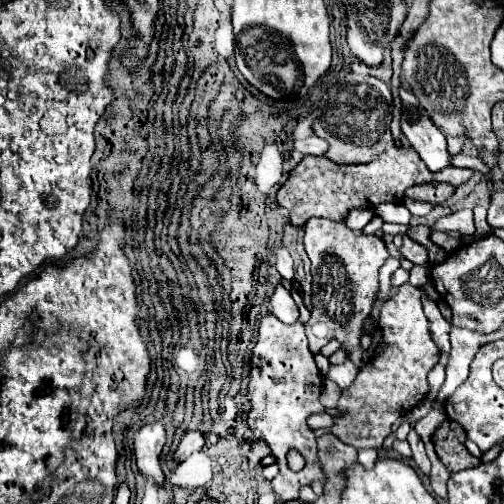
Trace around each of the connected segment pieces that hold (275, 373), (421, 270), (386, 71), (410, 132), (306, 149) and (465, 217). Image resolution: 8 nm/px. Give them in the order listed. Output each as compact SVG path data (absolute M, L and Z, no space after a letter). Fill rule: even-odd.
M273 314L263 316L259 326L259 338L253 348L251 358L251 376L247 398L251 402L249 428L259 430L271 454L277 458L279 474L271 480L273 492L283 500L297 500L301 486L311 486L313 482L325 482L325 472L317 454L315 434L307 424L311 414L323 414L325 406L319 402L319 394L323 388L323 376L313 360L313 352L307 346L307 336L301 322L283 324ZM299 450L305 458L305 468L301 472L291 472L287 468L287 452Z
M413 266L409 284L421 286L421 284L427 284L427 280L429 280L429 268L427 268L427 266Z
M389 51L384 53L384 61L379 68L371 68L370 73L371 76L374 76L380 80L383 80L391 89L391 81L392 81L392 57Z
M417 104L417 112L403 112L401 128L413 150L425 162L431 172L439 172L451 166L451 154L447 150L445 134L427 118L427 112Z
M311 136L305 140L295 140L295 148L304 155L322 156L327 151L328 142L318 136Z
M465 208L449 216L443 216L435 222L435 228L441 228L441 232L455 230L459 234L473 234L475 232L473 210Z

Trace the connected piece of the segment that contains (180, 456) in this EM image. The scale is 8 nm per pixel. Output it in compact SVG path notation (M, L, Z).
M189 430L189 432L183 436L183 440L181 440L181 444L179 444L177 452L175 452L175 458L177 458L179 462L183 462L183 460L187 460L193 452L201 450L203 444L205 444L203 432L199 432L199 430Z

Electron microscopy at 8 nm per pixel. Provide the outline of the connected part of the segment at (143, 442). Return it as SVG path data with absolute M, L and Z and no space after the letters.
M161 422L143 426L139 434L135 436L135 456L137 456L137 466L139 472L145 478L151 478L155 484L163 486L163 470L159 466L159 456L163 452L167 438L165 438L165 428Z

